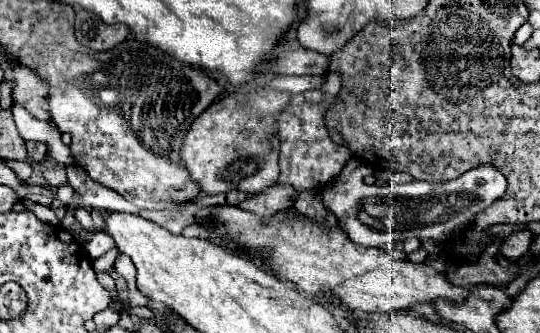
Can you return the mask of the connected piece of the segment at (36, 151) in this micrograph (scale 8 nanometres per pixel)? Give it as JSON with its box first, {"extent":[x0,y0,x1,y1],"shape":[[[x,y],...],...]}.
{"extent":[26,142,46,162],"shape":[[[28,142],[26,150],[28,150],[28,158],[32,162],[46,158],[46,146],[44,146],[44,142]]]}

